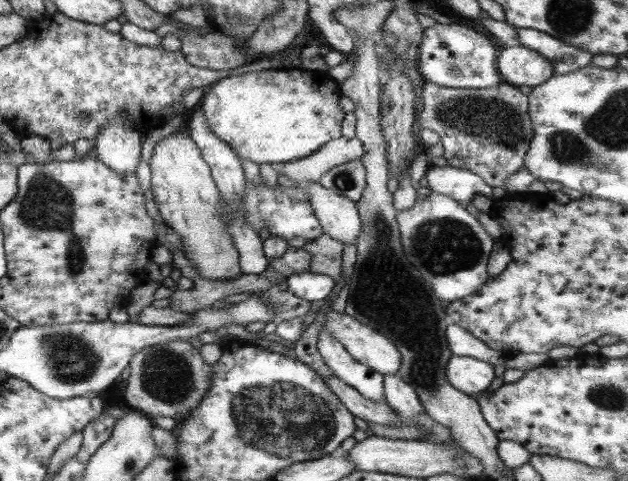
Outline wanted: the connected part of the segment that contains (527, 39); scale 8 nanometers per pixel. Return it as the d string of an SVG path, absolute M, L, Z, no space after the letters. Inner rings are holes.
M515 28L516 44L523 48L538 52L549 60L552 74L561 75L579 70L589 64L592 55L579 50L563 41L530 28Z

